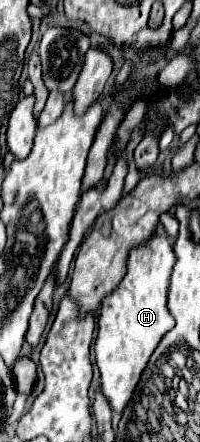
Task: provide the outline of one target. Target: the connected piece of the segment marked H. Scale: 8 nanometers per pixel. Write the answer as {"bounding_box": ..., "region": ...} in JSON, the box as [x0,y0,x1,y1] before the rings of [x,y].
{"bounding_box":[95,234,177,412],"region":[[[153,234],[147,242],[129,250],[123,280],[119,282],[115,294],[109,294],[109,298],[101,304],[95,354],[101,372],[101,390],[107,396],[113,412],[123,412],[133,396],[143,368],[149,362],[149,356],[161,338],[175,326],[175,320],[167,310],[167,286],[175,262],[177,258],[167,236]]]}

